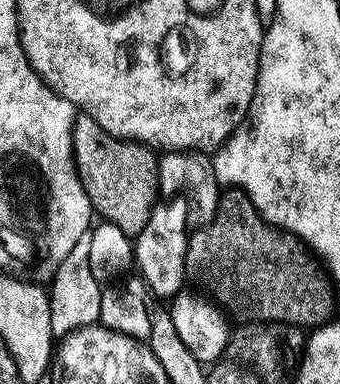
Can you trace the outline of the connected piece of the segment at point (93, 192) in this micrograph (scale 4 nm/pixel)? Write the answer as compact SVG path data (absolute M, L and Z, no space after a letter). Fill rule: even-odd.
M82 113L75 118L74 163L78 166L78 180L83 183L95 212L125 235L142 235L148 229L154 208L159 206L159 160L143 143L112 137L90 115Z

